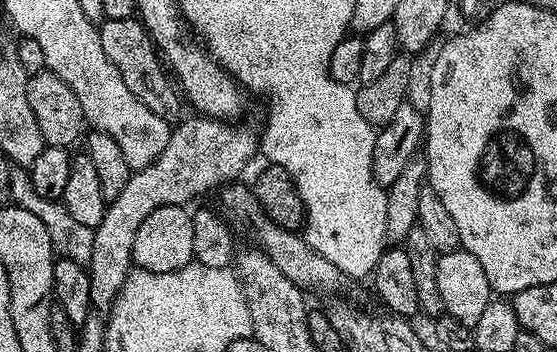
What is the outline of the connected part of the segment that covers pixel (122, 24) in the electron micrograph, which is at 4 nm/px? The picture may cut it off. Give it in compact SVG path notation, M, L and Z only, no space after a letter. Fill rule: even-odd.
M131 17L130 19L105 19L99 22L98 28L102 39L102 51L106 51L106 59L114 63L118 75L122 75L122 83L126 83L126 87L130 87L130 91L134 91L134 95L138 95L138 99L146 103L150 111L154 111L154 115L169 123L175 122L181 116L182 97L177 86L170 80L146 27L139 19Z

